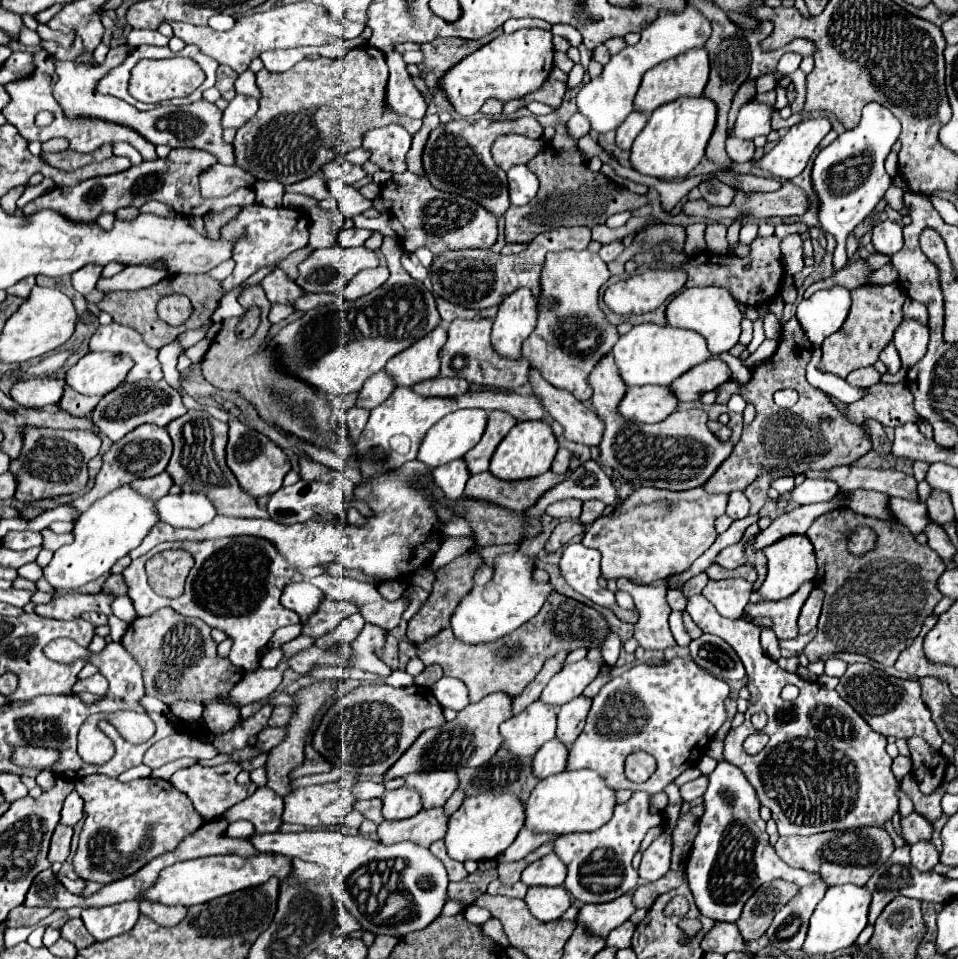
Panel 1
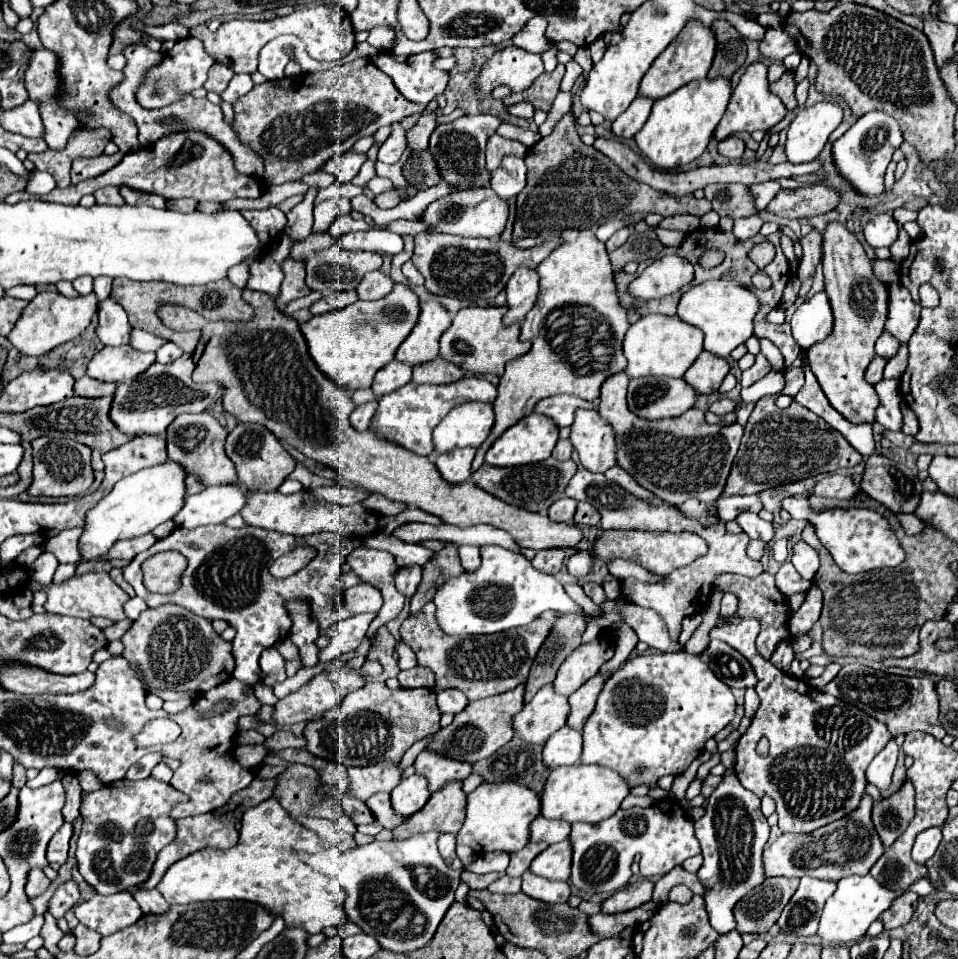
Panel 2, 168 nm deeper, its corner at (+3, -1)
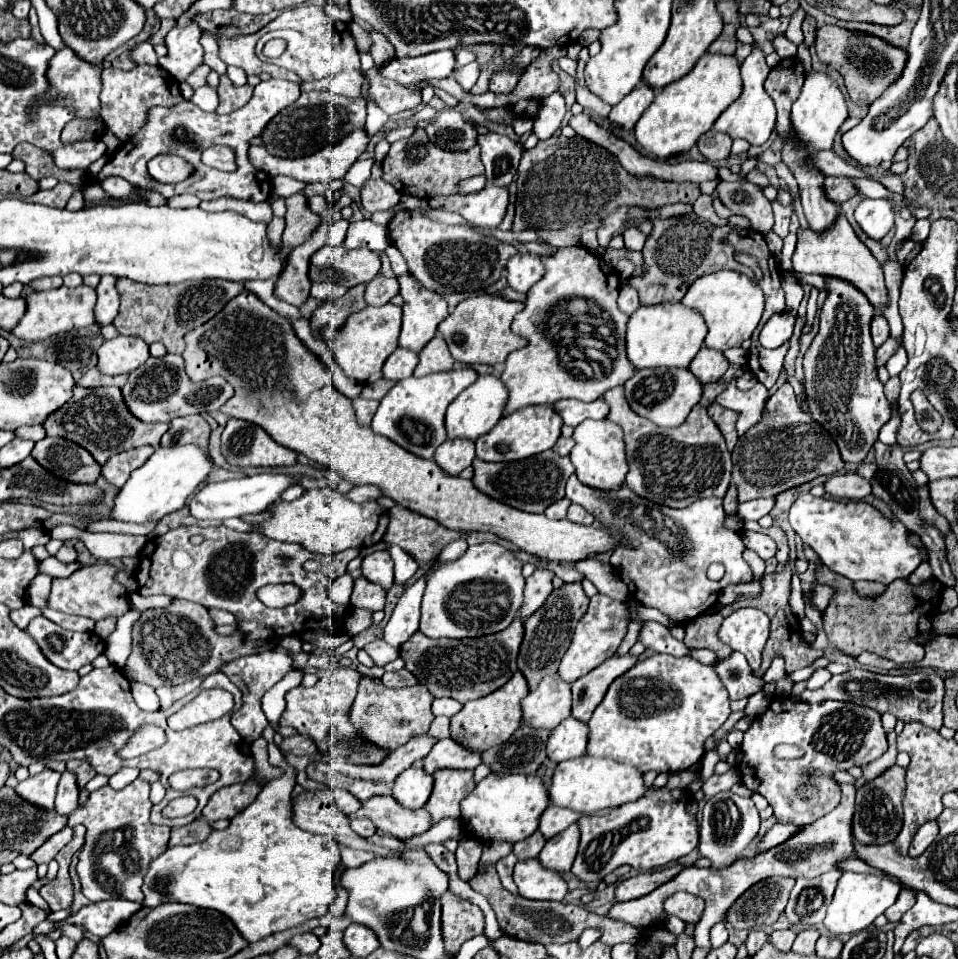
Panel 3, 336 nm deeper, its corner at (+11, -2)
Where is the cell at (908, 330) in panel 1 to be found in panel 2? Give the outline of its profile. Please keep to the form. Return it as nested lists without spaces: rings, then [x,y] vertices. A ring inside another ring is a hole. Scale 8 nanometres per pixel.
[[[891,281],[887,283],[889,291],[889,313],[885,329],[889,329],[901,343],[907,343],[913,335],[913,329],[917,327],[917,313],[921,311],[921,305],[915,305],[911,301],[909,291],[899,283]]]

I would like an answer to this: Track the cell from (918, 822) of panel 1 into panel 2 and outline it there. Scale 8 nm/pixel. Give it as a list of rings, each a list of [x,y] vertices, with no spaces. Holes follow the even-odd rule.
[[[905,779],[897,793],[881,801],[873,801],[873,825],[885,847],[893,845],[893,841],[907,829],[909,821],[913,819],[913,797],[913,785],[909,779]]]

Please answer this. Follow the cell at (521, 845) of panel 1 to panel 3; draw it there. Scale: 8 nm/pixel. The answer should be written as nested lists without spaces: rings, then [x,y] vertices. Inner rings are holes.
[[[549,806],[539,818],[539,832],[549,840],[549,838],[557,836],[559,832],[567,830],[577,818],[581,818],[581,814],[577,814],[577,812],[569,810],[569,808]]]

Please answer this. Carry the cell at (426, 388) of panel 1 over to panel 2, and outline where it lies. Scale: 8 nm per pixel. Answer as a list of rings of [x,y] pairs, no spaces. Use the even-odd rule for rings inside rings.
[[[435,357],[423,365],[415,365],[413,369],[413,383],[453,383],[461,379],[463,371],[459,365],[445,361],[443,357]]]

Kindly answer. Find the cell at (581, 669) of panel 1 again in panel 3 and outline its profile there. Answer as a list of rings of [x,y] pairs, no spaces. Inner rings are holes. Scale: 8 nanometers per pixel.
[[[603,594],[593,596],[587,614],[579,620],[579,624],[575,628],[573,642],[569,644],[569,650],[561,658],[561,664],[557,670],[561,680],[571,684],[571,682],[579,680],[581,676],[585,676],[587,672],[591,672],[593,668],[597,668],[599,664],[603,664],[607,658],[611,658],[621,644],[625,630],[627,630],[627,604],[607,598]]]

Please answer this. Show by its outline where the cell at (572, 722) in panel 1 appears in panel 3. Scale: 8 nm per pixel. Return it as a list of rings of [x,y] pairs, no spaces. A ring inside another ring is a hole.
[[[625,654],[625,656],[611,656],[601,666],[597,666],[589,674],[585,674],[577,682],[573,682],[571,684],[571,690],[573,690],[573,710],[571,710],[571,716],[575,720],[587,724],[591,714],[593,714],[593,710],[603,700],[605,690],[609,688],[609,684],[617,676],[621,676],[623,672],[633,668],[635,662],[637,662],[637,658],[629,656],[629,654]]]

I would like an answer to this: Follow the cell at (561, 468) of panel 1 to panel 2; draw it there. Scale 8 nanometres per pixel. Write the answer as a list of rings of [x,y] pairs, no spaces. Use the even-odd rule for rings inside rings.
[[[559,439],[555,449],[553,449],[553,457],[565,461],[565,459],[571,459],[571,453],[573,453],[573,445],[569,439]]]

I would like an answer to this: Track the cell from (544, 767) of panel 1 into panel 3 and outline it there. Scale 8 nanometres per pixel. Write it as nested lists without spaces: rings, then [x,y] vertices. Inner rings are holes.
[[[567,718],[557,728],[551,730],[547,742],[549,758],[553,762],[561,762],[561,760],[573,760],[577,756],[583,756],[587,746],[587,734],[589,734],[587,724]]]

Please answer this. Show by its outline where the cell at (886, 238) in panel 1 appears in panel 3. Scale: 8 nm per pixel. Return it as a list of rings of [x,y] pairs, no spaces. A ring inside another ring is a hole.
[[[865,198],[855,208],[855,220],[859,222],[861,230],[873,240],[881,240],[885,234],[889,234],[889,230],[893,228],[893,216],[895,210],[889,200]]]

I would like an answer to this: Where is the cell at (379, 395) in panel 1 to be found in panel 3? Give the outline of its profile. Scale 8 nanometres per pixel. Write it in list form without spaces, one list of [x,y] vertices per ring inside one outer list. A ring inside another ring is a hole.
[[[397,348],[383,364],[383,378],[393,380],[393,382],[409,378],[413,374],[417,362],[419,362],[419,356],[415,352],[405,350],[405,348]]]

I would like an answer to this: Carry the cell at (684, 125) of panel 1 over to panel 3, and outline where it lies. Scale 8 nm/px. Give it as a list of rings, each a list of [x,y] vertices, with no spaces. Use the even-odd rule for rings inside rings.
[[[705,54],[695,64],[695,68],[677,82],[661,88],[651,102],[651,106],[643,112],[639,122],[635,124],[635,138],[645,148],[647,154],[663,160],[677,154],[687,154],[707,130],[711,130],[713,122],[719,114],[739,98],[741,94],[741,76],[739,62],[735,56],[717,56]]]

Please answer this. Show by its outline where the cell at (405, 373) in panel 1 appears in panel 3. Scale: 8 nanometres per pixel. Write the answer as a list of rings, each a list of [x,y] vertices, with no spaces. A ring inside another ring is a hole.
[[[411,274],[399,276],[399,284],[405,300],[399,346],[421,352],[423,346],[435,336],[439,322],[449,316],[447,302],[439,294],[423,288]]]

